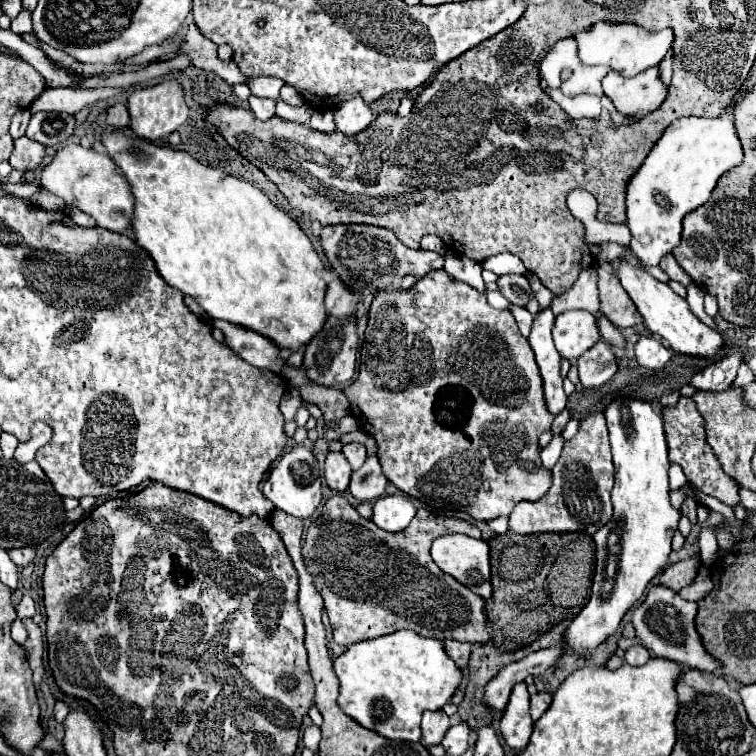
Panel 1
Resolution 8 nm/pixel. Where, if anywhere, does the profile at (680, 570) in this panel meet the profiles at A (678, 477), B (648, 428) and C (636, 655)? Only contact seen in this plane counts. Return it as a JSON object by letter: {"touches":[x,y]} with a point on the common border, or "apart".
{"A":"apart","B":{"touches":[661,571]},"C":"apart"}

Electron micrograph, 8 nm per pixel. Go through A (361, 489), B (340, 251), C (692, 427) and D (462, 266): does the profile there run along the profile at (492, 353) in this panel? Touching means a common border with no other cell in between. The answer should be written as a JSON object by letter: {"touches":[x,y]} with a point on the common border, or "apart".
{"A":{"touches":[382,468]},"B":{"touches":[429,271]},"C":"apart","D":{"touches":[462,281]}}

